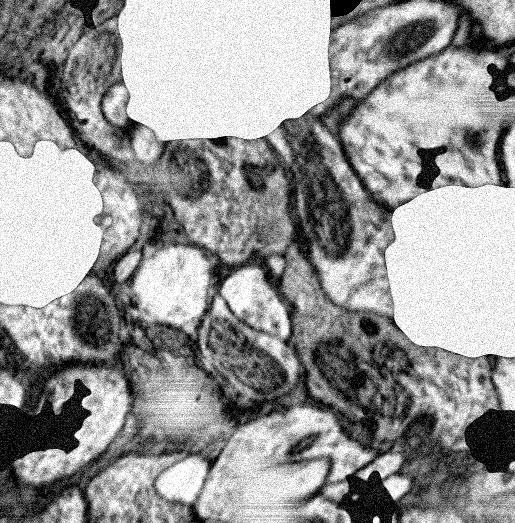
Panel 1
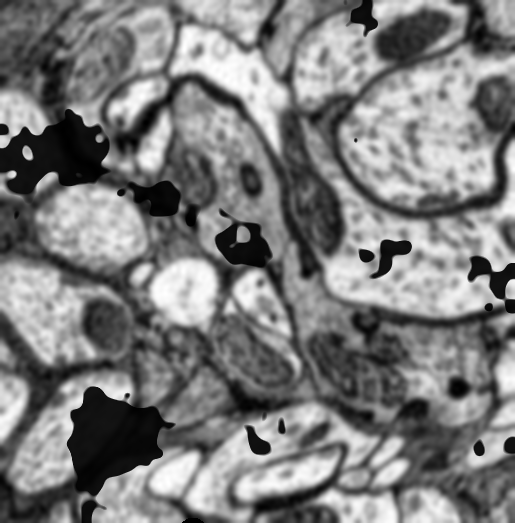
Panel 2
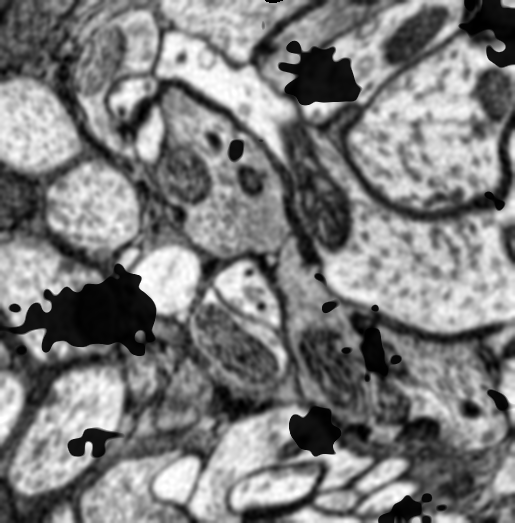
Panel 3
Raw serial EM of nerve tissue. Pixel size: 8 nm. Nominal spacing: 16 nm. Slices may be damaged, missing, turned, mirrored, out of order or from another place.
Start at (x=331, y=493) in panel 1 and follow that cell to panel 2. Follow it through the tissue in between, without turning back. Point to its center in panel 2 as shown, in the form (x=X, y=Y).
(x=357, y=480)

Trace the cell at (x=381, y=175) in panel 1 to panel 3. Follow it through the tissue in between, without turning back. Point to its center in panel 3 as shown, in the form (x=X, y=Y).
(x=423, y=138)

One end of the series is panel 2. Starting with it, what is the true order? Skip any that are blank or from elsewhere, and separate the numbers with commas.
2, 3, 1

